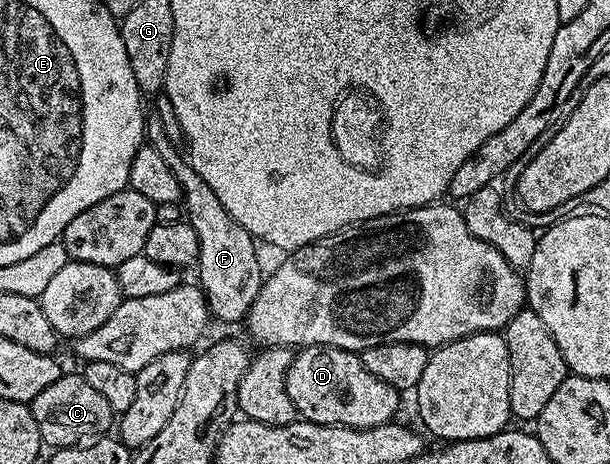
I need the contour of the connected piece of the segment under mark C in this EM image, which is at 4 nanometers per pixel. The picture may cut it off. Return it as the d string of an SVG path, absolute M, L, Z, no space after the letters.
M63 373L59 379L52 381L40 397L28 404L32 417L36 417L36 429L40 429L40 437L47 448L76 447L95 437L102 437L106 431L115 426L116 412L108 405L101 393L96 393L92 385L88 385L85 374L70 375Z

